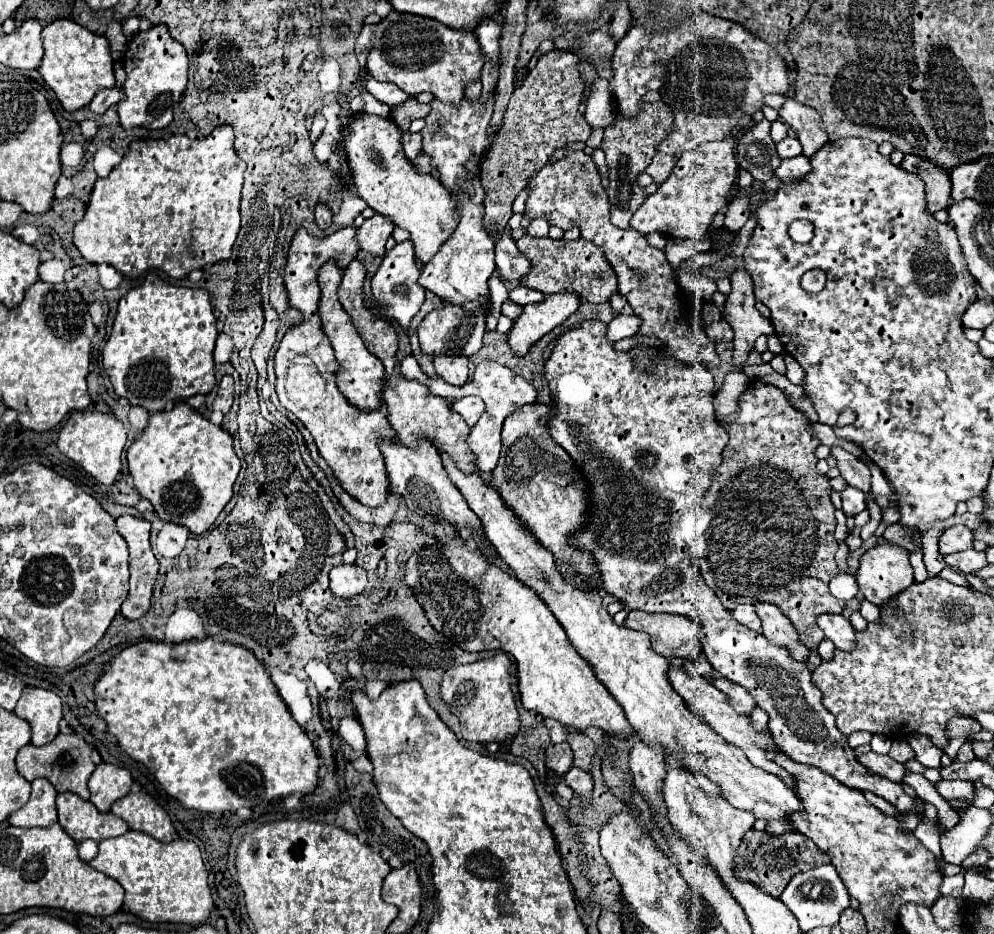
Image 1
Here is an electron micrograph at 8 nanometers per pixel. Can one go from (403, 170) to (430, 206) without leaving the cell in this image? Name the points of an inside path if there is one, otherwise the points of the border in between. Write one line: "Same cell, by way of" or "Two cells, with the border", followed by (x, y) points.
Same cell, by way of (414, 197)

